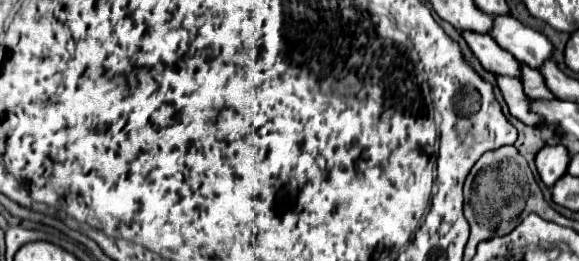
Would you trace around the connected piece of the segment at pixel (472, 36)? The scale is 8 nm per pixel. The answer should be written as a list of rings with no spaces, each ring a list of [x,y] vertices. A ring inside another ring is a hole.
[[[460,32],[460,34],[466,40],[472,54],[480,60],[480,64],[486,70],[494,74],[508,74],[512,78],[518,78],[520,62],[512,58],[512,54],[508,54],[506,50],[500,50],[500,46],[496,46],[496,42],[488,38],[488,34],[478,34],[478,32]]]

